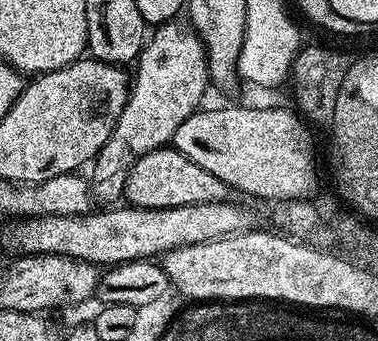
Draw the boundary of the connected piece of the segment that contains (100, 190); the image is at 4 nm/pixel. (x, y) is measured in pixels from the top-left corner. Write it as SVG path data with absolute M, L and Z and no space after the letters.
M178 20L161 23L155 29L158 31L149 35L136 59L124 112L120 112L120 120L116 120L116 128L112 128L112 136L108 136L108 144L95 156L94 171L88 174L91 195L102 204L117 203L126 193L126 178L132 164L136 164L140 156L167 145L176 128L203 105L202 97L211 81L206 48L189 25L180 23Z

